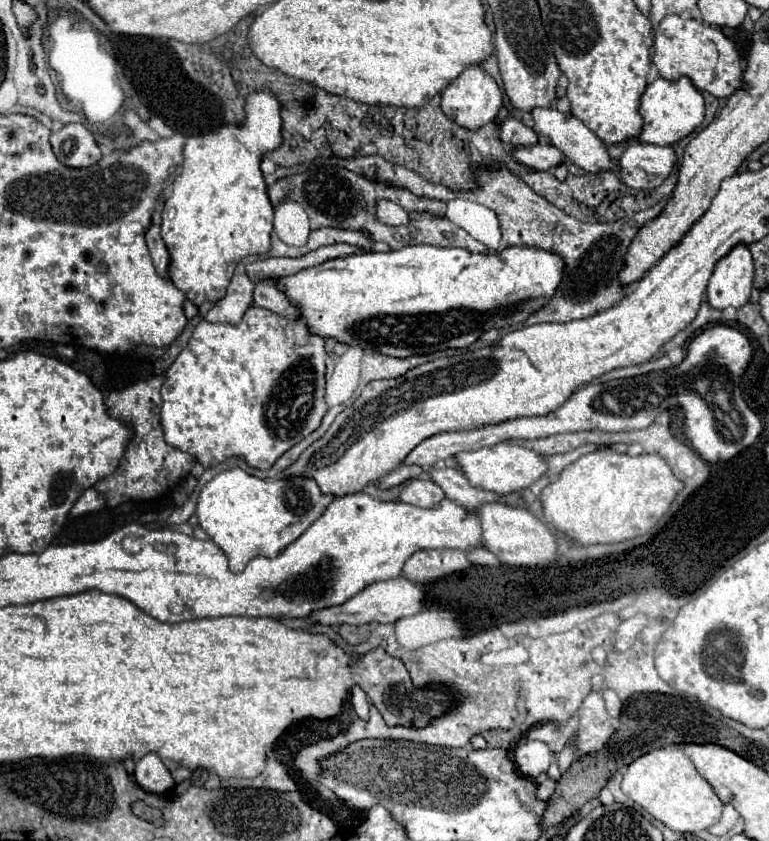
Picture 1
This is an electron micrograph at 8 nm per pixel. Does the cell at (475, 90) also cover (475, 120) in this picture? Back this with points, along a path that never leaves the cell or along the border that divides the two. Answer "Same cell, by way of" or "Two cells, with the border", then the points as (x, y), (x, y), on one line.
Same cell, by way of (477, 102)

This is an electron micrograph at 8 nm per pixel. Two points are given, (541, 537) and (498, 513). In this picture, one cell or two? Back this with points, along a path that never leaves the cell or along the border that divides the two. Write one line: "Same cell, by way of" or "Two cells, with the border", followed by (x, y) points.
Same cell, by way of (539, 530)

